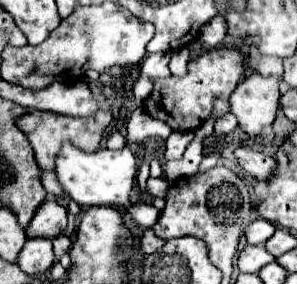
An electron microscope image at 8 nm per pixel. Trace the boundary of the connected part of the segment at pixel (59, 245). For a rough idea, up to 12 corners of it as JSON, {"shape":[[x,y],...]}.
{"shape":[[54,237],[54,257],[58,261],[72,245],[70,237]]}

